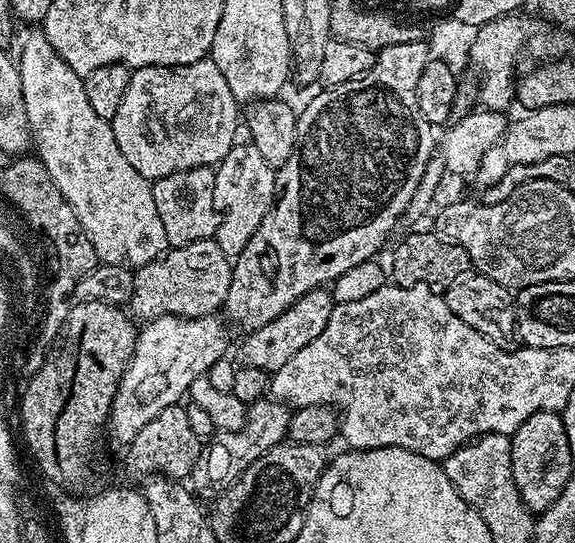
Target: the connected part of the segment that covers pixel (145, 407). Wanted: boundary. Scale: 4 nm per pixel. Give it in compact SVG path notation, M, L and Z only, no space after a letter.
M167 314L161 318L145 321L139 327L132 359L128 362L128 367L120 378L114 396L112 413L108 415L106 423L107 433L112 433L113 440L120 445L120 448L130 445L134 436L138 436L138 432L142 432L142 428L146 424L150 424L150 420L154 420L154 416L158 416L158 412L162 412L162 408L177 405L181 401L180 397L183 399L187 395L190 384L194 384L194 380L205 377L210 367L219 358L223 358L229 353L227 329L229 330L229 327L226 325L225 319L216 314L207 314L201 318L179 318L173 314Z

